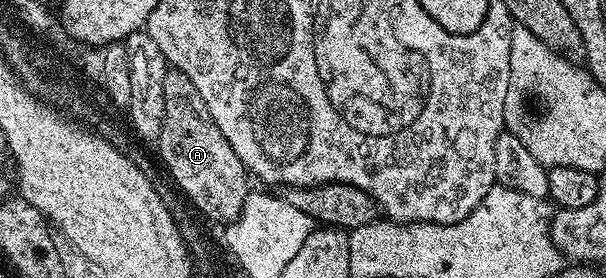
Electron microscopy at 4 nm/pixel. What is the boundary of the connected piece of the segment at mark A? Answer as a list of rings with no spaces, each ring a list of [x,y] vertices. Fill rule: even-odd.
[[[169,69],[166,73],[162,93],[164,120],[160,126],[158,159],[163,170],[178,188],[180,195],[206,218],[223,221],[239,218],[250,192],[250,175],[245,171],[230,141],[222,137],[222,129],[218,129],[214,117],[210,117],[206,101],[202,101],[202,93],[194,89],[194,81],[190,81],[186,73],[175,69]]]

